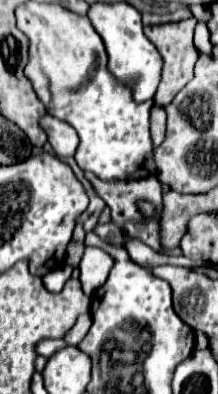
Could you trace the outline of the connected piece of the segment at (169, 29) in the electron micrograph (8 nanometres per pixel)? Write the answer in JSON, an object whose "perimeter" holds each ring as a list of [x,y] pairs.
{"perimeter":[[[190,17],[186,21],[178,21],[178,23],[166,23],[166,25],[152,25],[146,27],[144,33],[146,37],[158,47],[158,51],[164,57],[164,73],[162,73],[162,83],[158,87],[158,95],[154,97],[154,103],[158,107],[166,107],[172,103],[172,99],[176,97],[176,93],[194,77],[194,65],[198,59],[198,51],[194,47],[194,27],[196,27],[196,19]]]}

